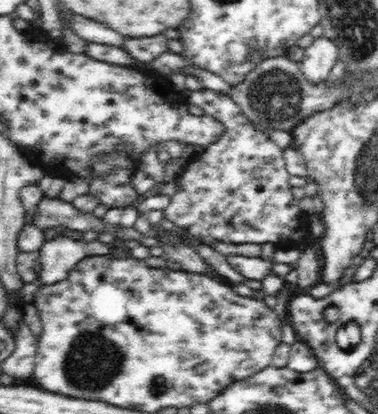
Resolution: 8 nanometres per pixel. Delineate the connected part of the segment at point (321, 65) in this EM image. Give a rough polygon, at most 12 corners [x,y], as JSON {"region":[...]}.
{"region":[[316,38],[298,63],[310,83],[326,81],[339,58],[336,43]]}

